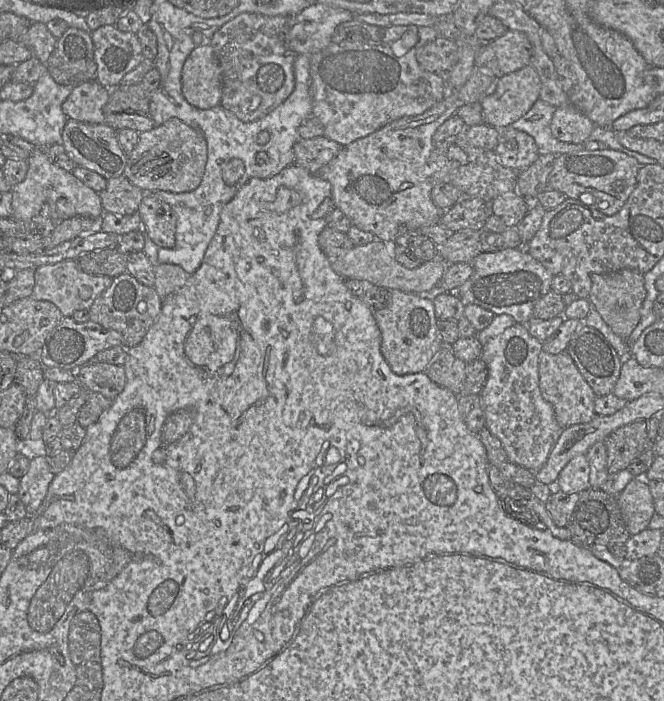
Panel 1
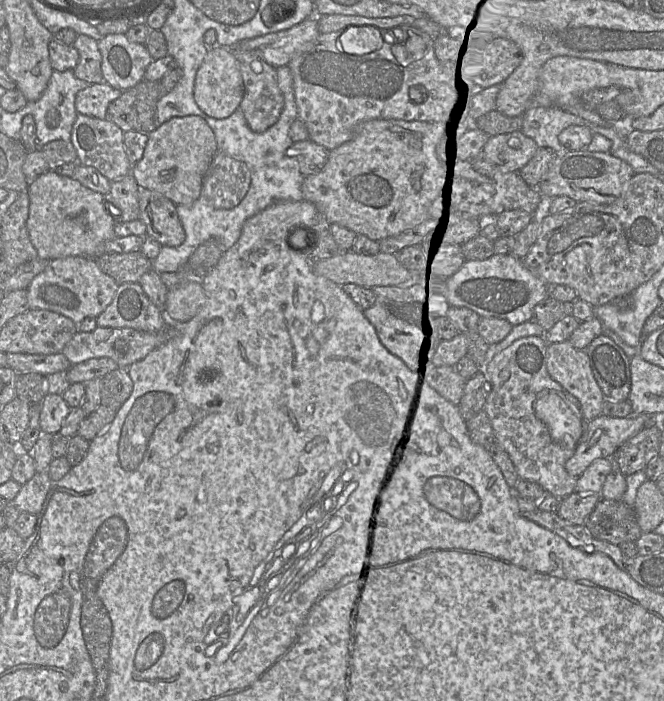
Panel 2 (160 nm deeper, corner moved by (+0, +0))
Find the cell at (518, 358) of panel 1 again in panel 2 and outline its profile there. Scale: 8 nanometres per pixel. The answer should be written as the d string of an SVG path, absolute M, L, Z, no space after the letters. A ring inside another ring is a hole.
M529 336L517 339L497 353L483 368L490 383L490 392L483 410L492 425L495 442L508 453L520 479L536 482L547 494L563 499L575 492L578 477L569 475L566 463L573 456L585 431L585 425L589 421L583 418L579 401L569 395L549 375L547 347L548 343L542 336Z

